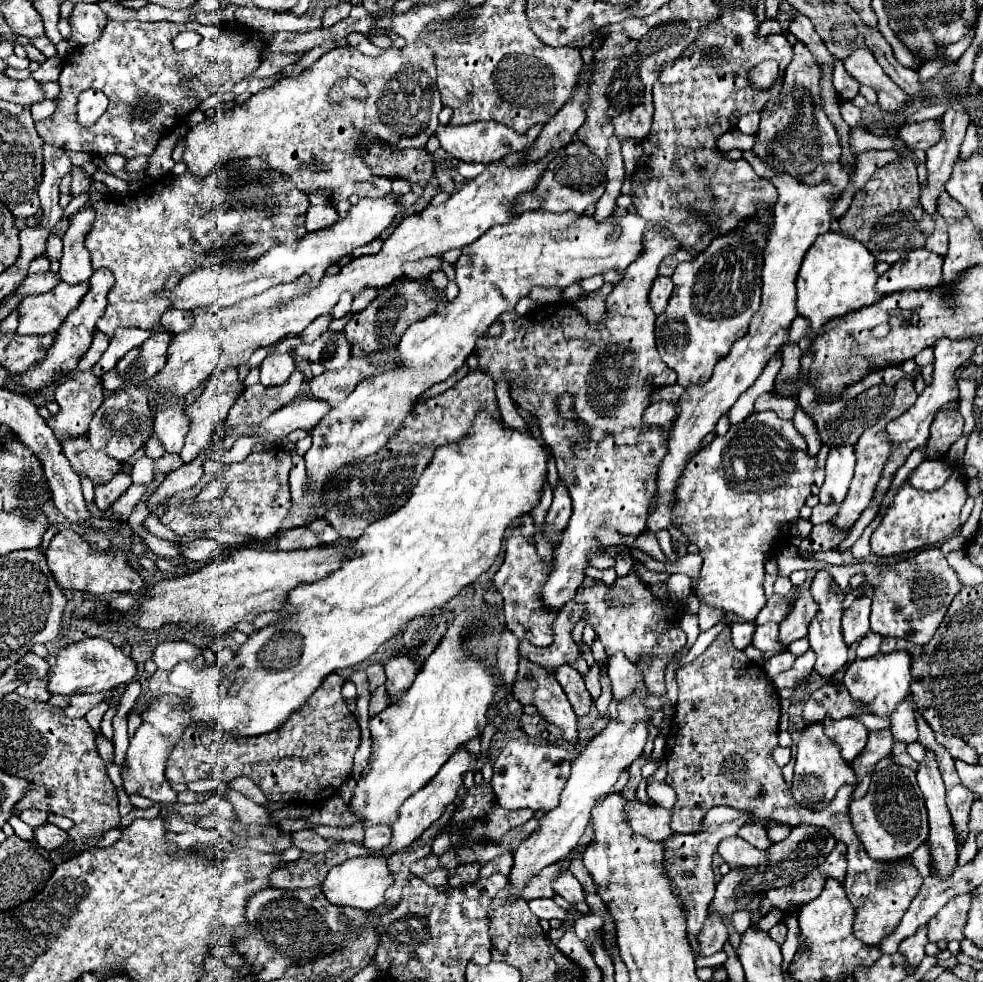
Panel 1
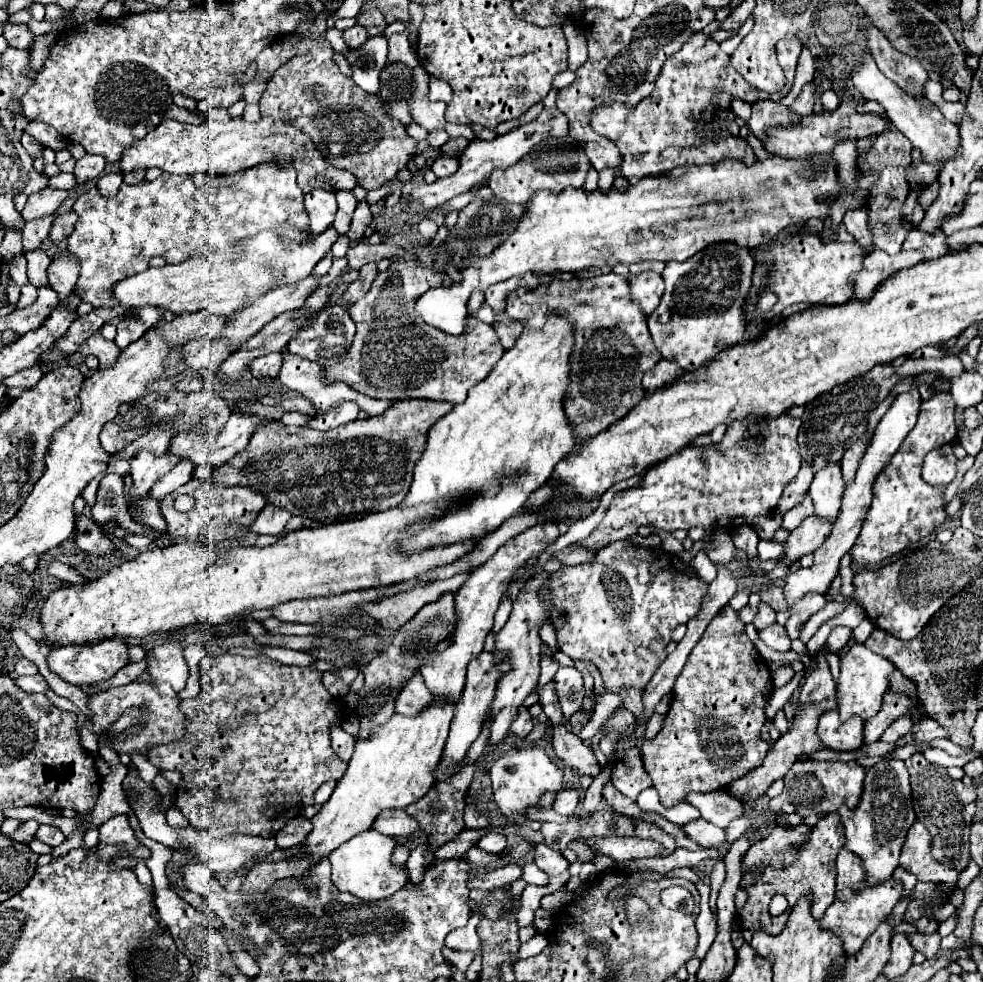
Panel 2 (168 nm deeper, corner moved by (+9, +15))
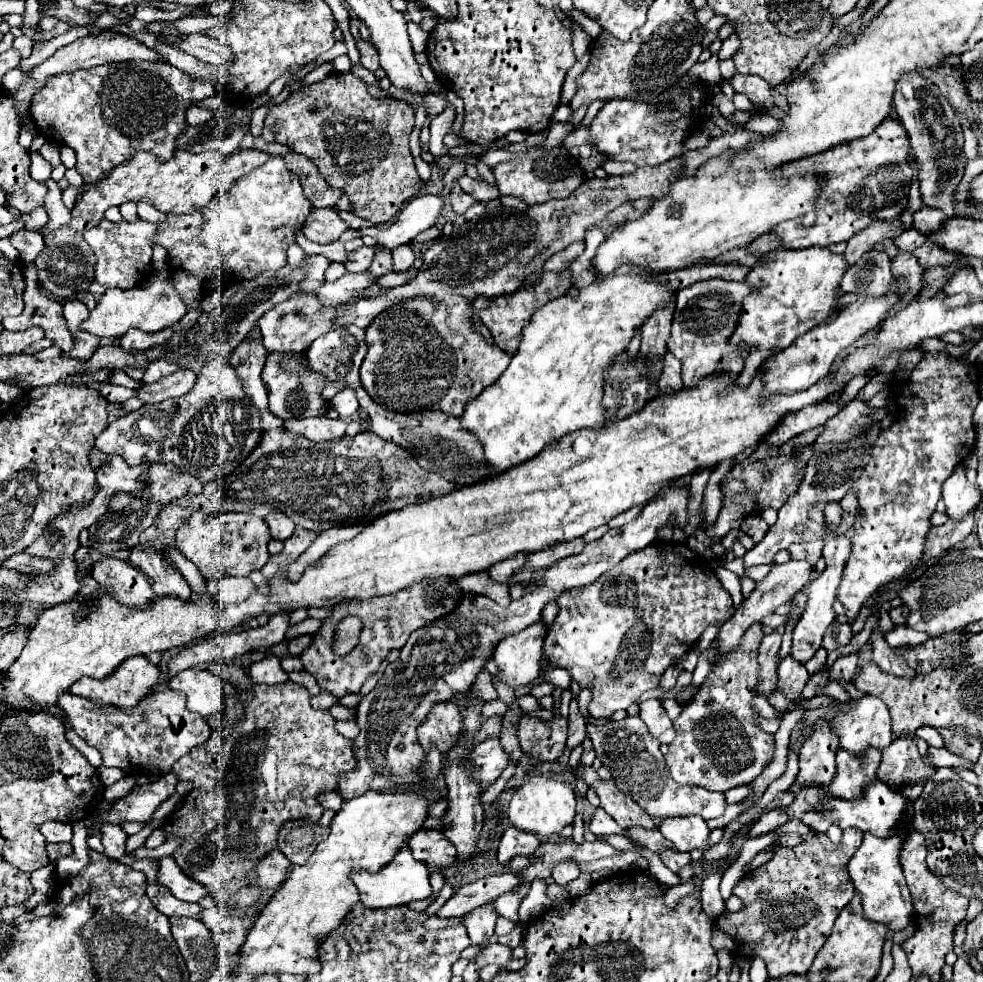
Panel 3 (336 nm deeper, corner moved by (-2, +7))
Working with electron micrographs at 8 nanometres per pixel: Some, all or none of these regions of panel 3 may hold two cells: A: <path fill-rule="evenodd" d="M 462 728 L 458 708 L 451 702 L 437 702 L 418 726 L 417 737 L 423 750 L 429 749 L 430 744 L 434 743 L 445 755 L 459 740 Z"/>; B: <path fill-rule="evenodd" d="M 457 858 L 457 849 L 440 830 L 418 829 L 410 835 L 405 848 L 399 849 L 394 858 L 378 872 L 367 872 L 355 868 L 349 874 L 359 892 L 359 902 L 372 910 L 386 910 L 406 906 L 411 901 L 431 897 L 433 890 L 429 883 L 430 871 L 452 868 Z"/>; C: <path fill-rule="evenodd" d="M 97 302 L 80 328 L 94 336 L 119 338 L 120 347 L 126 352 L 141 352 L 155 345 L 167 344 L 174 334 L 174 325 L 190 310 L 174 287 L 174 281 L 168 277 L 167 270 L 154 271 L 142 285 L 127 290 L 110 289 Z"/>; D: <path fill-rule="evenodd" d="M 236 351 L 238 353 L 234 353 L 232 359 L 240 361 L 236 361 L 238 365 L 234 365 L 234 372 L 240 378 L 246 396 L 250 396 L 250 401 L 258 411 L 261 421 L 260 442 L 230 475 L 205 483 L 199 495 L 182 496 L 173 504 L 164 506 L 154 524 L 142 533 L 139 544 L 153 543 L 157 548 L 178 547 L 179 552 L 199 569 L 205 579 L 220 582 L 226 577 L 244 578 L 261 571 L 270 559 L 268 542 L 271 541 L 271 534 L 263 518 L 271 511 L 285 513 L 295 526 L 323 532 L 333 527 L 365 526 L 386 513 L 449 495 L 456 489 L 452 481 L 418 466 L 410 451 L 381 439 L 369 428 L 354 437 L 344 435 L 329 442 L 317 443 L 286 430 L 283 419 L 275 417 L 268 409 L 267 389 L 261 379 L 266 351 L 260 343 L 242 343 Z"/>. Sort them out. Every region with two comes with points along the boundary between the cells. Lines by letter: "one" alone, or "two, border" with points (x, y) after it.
A: one
B: two, border (405, 847), (415, 859), (420, 860), (430, 870)
C: two, border (172, 328), (166, 327), (156, 331), (141, 331), (137, 327), (132, 327), (119, 338)
D: two, border (263, 517), (239, 511), (209, 515), (205, 511), (197, 510), (175, 531), (175, 545)

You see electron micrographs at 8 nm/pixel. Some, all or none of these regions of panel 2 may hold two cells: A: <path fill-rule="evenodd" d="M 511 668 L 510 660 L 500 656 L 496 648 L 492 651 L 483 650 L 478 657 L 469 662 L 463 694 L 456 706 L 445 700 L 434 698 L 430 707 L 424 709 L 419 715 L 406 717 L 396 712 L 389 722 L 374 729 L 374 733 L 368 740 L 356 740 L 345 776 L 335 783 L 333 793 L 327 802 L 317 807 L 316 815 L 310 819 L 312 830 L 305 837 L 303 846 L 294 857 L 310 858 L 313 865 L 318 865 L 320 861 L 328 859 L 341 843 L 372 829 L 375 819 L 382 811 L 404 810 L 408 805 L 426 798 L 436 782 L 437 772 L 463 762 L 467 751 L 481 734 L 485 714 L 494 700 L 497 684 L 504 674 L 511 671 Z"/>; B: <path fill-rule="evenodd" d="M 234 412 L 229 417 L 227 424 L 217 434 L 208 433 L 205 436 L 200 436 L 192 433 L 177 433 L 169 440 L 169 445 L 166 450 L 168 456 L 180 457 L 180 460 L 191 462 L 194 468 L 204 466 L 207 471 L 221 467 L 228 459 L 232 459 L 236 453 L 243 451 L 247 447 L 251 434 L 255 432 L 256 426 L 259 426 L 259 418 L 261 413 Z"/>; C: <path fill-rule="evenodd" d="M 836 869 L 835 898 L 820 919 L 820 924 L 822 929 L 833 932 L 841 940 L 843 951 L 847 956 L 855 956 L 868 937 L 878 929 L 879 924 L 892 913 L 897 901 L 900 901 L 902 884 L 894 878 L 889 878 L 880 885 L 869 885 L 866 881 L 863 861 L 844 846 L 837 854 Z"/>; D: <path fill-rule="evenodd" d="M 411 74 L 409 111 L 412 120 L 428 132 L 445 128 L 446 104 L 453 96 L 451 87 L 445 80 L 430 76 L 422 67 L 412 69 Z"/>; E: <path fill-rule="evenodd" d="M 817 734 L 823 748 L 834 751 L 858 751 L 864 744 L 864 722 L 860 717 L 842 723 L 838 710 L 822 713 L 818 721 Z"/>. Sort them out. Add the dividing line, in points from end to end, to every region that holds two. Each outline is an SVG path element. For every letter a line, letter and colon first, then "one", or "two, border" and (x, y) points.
A: two, border (454, 706), (453, 717), (450, 720), (449, 731), (443, 745), (437, 771)
B: one
C: one
D: two, border (432, 77), (428, 81), (427, 96), (432, 100), (440, 100), (446, 103)
E: one

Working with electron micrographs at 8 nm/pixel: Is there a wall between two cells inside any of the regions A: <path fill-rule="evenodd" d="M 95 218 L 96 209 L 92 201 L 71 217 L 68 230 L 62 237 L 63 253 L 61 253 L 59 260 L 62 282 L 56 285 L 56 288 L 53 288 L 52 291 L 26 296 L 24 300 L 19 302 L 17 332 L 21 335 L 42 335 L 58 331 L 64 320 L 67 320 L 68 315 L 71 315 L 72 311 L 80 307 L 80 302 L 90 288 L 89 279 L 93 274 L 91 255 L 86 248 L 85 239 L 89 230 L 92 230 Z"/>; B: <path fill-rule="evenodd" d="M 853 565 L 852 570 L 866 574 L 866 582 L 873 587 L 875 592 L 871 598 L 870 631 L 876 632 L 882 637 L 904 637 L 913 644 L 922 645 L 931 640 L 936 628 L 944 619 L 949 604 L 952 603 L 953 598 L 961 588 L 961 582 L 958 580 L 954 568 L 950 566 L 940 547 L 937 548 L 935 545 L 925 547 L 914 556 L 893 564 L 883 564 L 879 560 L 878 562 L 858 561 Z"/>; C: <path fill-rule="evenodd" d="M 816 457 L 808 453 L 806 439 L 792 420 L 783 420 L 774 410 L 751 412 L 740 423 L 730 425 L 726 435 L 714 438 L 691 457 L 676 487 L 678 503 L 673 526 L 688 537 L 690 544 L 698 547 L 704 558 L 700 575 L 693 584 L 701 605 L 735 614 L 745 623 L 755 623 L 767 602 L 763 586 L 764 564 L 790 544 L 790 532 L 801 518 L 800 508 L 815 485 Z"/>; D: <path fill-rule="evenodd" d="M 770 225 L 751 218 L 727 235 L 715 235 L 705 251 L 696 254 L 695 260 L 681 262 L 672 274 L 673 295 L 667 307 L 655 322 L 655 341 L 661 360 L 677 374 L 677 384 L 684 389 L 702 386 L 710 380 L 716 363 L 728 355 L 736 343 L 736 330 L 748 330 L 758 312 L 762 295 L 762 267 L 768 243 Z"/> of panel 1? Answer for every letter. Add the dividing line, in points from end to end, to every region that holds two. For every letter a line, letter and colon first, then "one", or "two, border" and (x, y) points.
A: two, border (88, 281), (79, 281), (77, 283), (62, 282)
B: one
C: one
D: one

